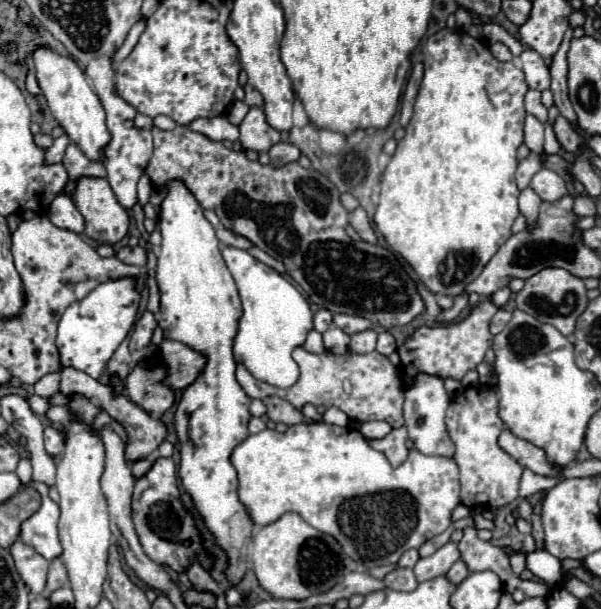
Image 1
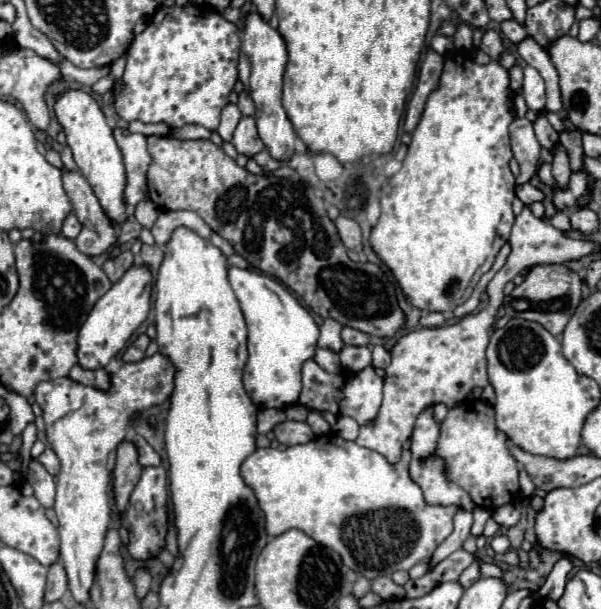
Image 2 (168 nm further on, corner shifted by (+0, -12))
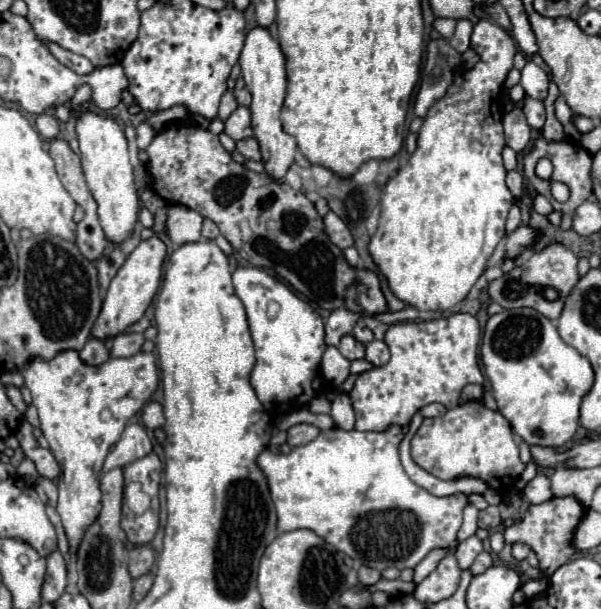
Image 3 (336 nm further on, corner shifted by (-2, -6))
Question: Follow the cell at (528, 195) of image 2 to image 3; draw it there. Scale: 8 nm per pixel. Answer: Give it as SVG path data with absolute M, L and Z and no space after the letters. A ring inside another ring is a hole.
M517 170L507 172L507 180L505 180L505 184L507 184L507 188L511 190L511 194L513 194L515 198L521 196L521 192L523 192L523 176L521 176Z

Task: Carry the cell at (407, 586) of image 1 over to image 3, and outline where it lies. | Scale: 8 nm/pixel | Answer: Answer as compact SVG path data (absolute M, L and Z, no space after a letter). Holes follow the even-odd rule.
M361 566L359 572L357 572L357 576L359 576L359 582L361 582L361 584L375 584L375 582L381 580L379 570L373 570L373 568L369 568L369 566Z

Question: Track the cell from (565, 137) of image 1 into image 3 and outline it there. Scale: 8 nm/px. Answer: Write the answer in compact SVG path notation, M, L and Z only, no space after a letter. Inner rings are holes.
M523 98L523 112L525 118L529 122L531 128L541 130L545 124L545 106L541 100L533 100L533 98Z

